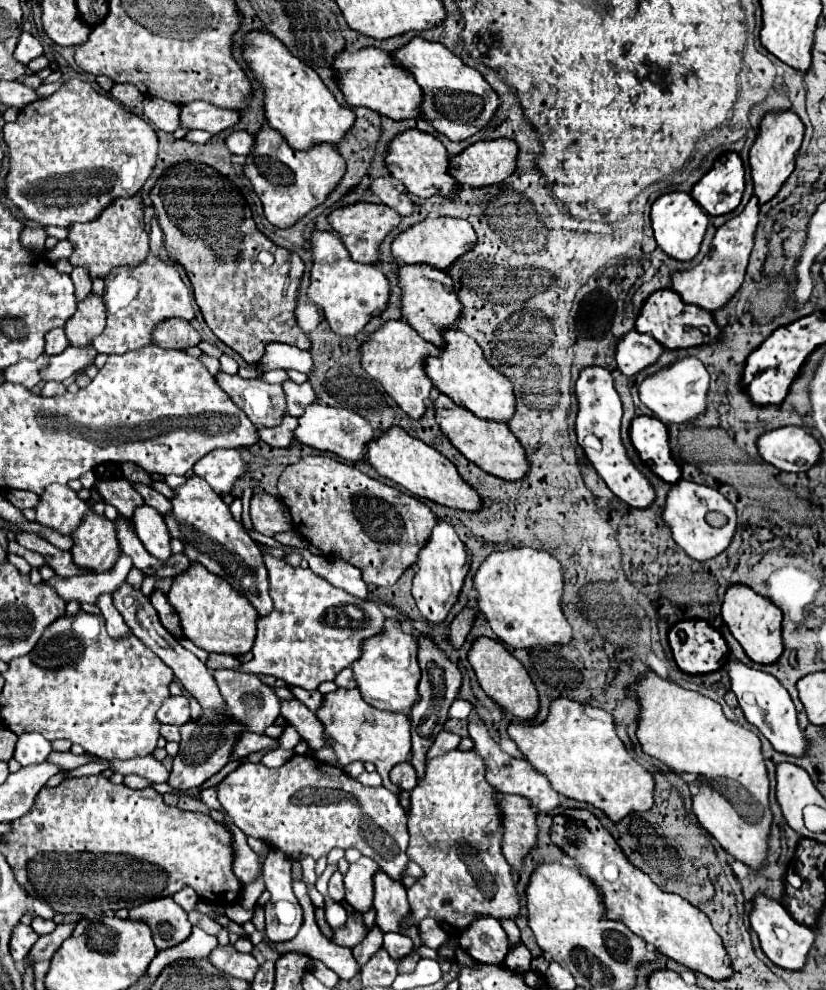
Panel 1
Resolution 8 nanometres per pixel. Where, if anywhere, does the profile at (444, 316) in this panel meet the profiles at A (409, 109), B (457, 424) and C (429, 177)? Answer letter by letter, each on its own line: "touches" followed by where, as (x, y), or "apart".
A: apart
B: apart
C: apart

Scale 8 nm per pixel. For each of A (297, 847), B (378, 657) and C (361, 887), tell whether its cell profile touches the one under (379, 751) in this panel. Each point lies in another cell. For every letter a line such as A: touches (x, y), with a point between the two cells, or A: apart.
A: touches (390, 790)
B: touches (376, 706)
C: apart

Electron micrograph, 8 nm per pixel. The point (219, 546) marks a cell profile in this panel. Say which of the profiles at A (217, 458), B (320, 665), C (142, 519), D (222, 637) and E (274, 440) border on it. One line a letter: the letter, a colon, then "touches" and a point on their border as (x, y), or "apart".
A: touches (207, 483)
B: touches (268, 586)
C: touches (166, 526)
D: touches (229, 585)
E: apart

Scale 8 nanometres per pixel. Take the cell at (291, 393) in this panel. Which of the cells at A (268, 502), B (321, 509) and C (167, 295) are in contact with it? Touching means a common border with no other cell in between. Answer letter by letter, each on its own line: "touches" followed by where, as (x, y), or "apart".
A: apart
B: apart
C: apart

